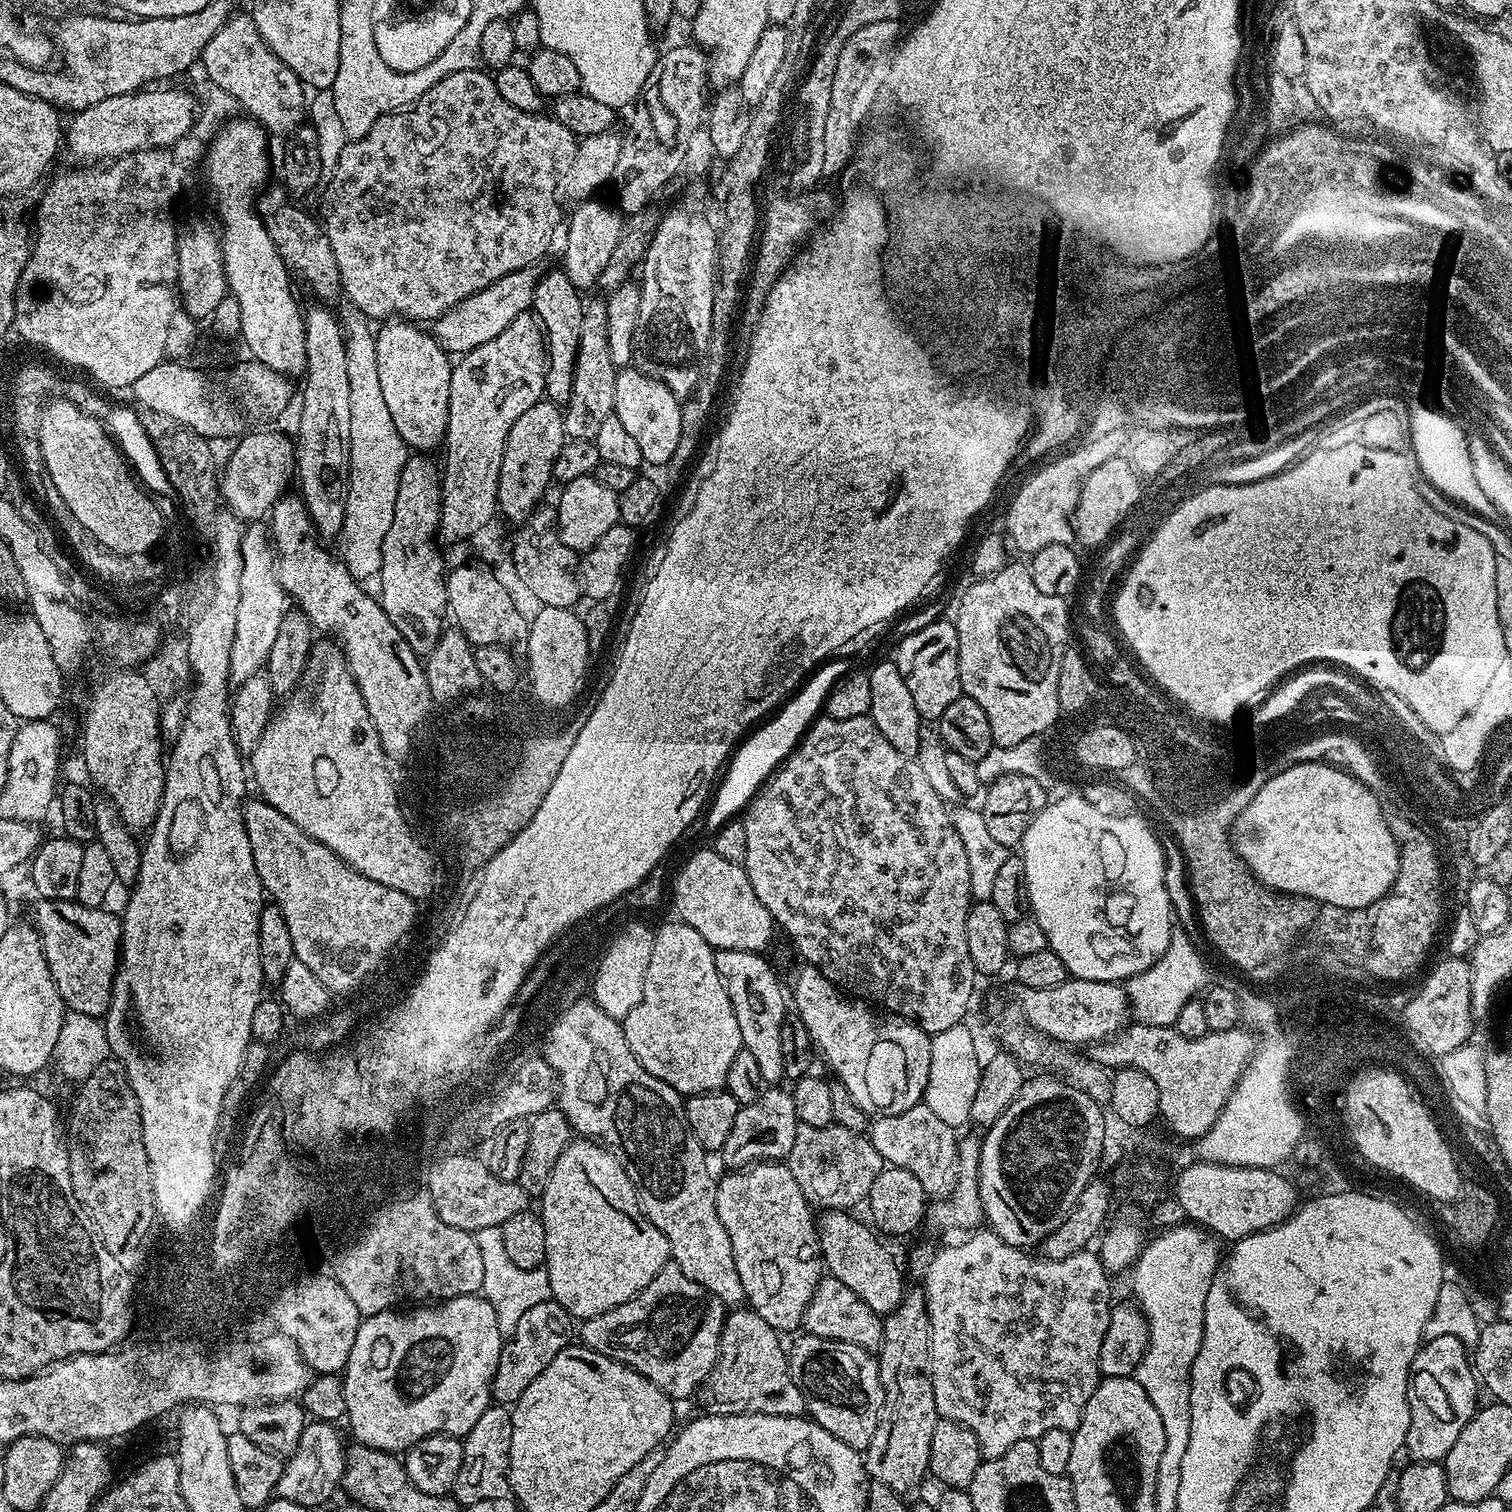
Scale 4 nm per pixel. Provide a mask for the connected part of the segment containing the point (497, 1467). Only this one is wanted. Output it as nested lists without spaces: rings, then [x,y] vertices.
[[[490,1406],[482,1414],[482,1418],[478,1418],[478,1422],[474,1422],[474,1426],[464,1437],[462,1443],[462,1470],[458,1470],[458,1478],[456,1484],[451,1490],[451,1495],[455,1497],[456,1503],[460,1506],[469,1504],[477,1504],[478,1502],[486,1502],[487,1500],[503,1501],[503,1496],[509,1495],[508,1487],[508,1467],[510,1466],[510,1442],[512,1441],[512,1413],[504,1406]]]

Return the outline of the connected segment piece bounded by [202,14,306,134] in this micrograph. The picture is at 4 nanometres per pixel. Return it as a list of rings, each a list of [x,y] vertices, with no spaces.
[[[233,14],[206,42],[202,57],[202,69],[208,77],[207,83],[220,86],[237,105],[245,108],[251,119],[259,122],[269,133],[292,132],[306,120],[306,86],[266,46],[262,34],[254,26],[251,15]]]

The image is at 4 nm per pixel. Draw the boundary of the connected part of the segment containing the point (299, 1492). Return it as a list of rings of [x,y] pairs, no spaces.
[[[332,1422],[305,1423],[296,1447],[283,1461],[284,1472],[278,1478],[275,1491],[279,1499],[298,1502],[298,1506],[316,1510],[316,1507],[326,1503],[336,1490],[338,1492],[344,1474],[346,1444],[340,1441],[336,1428],[337,1425]]]

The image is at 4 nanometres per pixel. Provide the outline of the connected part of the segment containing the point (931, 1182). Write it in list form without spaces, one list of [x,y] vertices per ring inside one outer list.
[[[924,1103],[915,1104],[902,1114],[877,1115],[870,1124],[870,1139],[885,1165],[910,1170],[922,1182],[929,1197],[943,1198],[952,1193],[958,1166],[958,1132],[946,1126]]]

